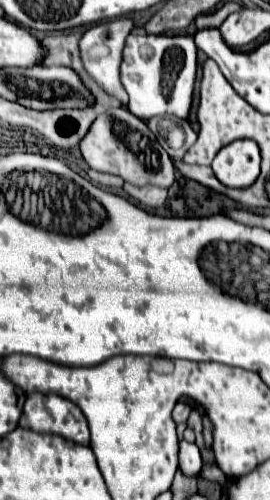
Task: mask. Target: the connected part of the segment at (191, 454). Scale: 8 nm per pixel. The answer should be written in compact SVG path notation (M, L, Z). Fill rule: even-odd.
M181 440L179 442L179 468L187 476L191 476L191 474L199 474L201 472L201 466L203 466L203 460L201 460L199 446Z

